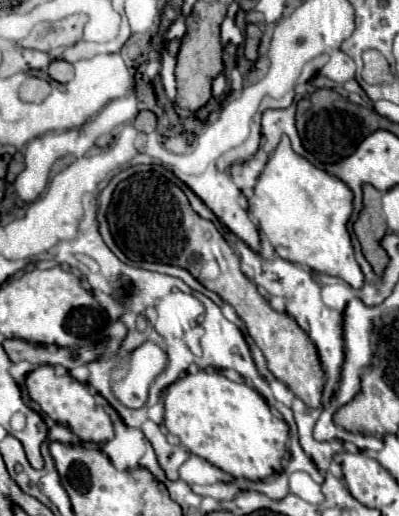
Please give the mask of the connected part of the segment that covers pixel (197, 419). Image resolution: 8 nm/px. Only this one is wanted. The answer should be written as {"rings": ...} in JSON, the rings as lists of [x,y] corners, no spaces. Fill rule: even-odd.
{"rings":[[[199,371],[195,375],[189,373],[167,389],[163,425],[171,435],[179,437],[181,445],[185,445],[193,455],[207,459],[209,463],[213,463],[215,467],[227,471],[237,479],[243,477],[251,481],[261,481],[281,471],[281,459],[287,451],[287,439],[289,439],[289,425],[271,413],[269,405],[255,389],[247,387],[245,383],[229,381],[221,373],[207,373],[207,371]]]}

